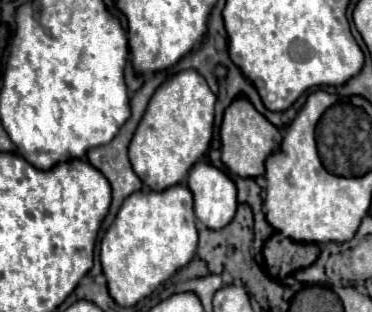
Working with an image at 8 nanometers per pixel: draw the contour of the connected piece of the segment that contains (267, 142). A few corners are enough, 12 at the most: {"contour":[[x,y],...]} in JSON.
{"contour":[[248,98],[220,126],[222,162],[240,178],[264,174],[282,134]]}

